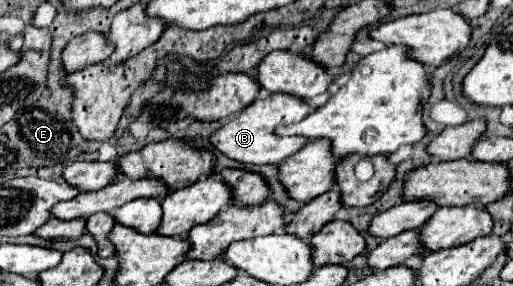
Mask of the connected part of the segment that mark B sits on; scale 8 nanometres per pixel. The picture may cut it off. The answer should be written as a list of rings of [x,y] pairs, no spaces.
[[[260,92],[254,100],[254,104],[250,104],[250,108],[244,108],[240,112],[240,116],[230,118],[226,124],[222,124],[212,136],[210,136],[210,144],[222,152],[224,156],[228,156],[230,160],[242,162],[242,164],[278,164],[282,160],[286,160],[288,156],[292,156],[294,152],[298,152],[308,140],[304,140],[302,136],[292,136],[292,138],[280,138],[274,134],[274,128],[280,124],[292,124],[292,122],[300,122],[302,118],[306,118],[314,108],[306,106],[302,100],[298,100],[296,96],[284,96],[284,94],[268,94],[268,92]]]

